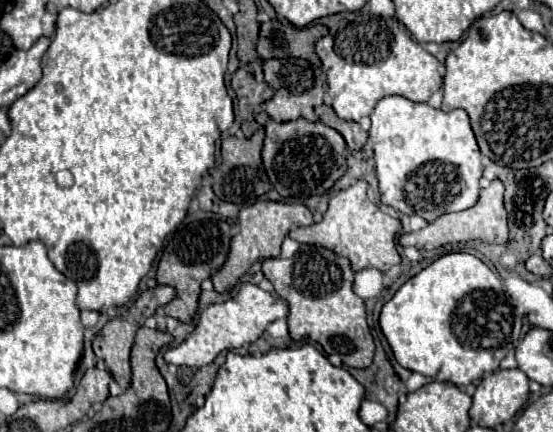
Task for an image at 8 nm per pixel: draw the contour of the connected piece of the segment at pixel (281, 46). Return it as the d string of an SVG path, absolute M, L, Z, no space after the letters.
M277 16L275 20L269 20L261 24L259 42L257 42L257 54L261 60L269 58L303 58L319 66L319 58L315 54L315 42L325 36L327 28L311 24L307 28L295 28L289 24L283 16Z

